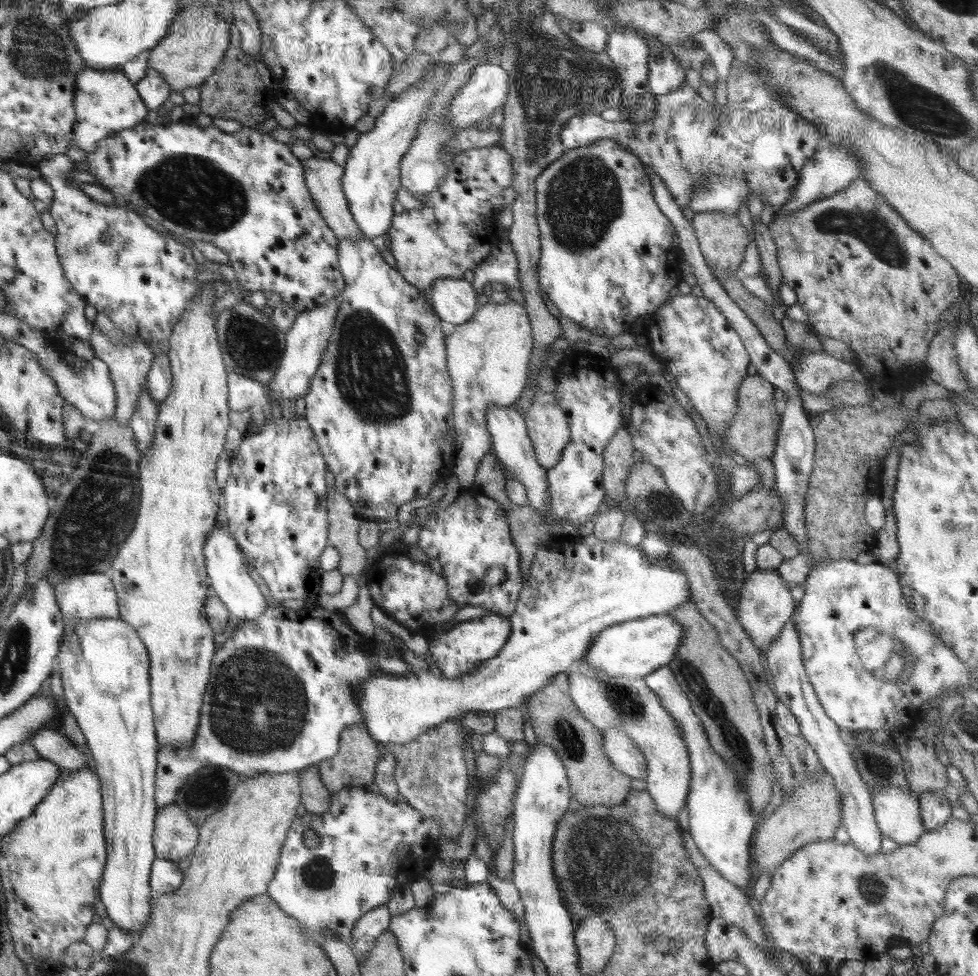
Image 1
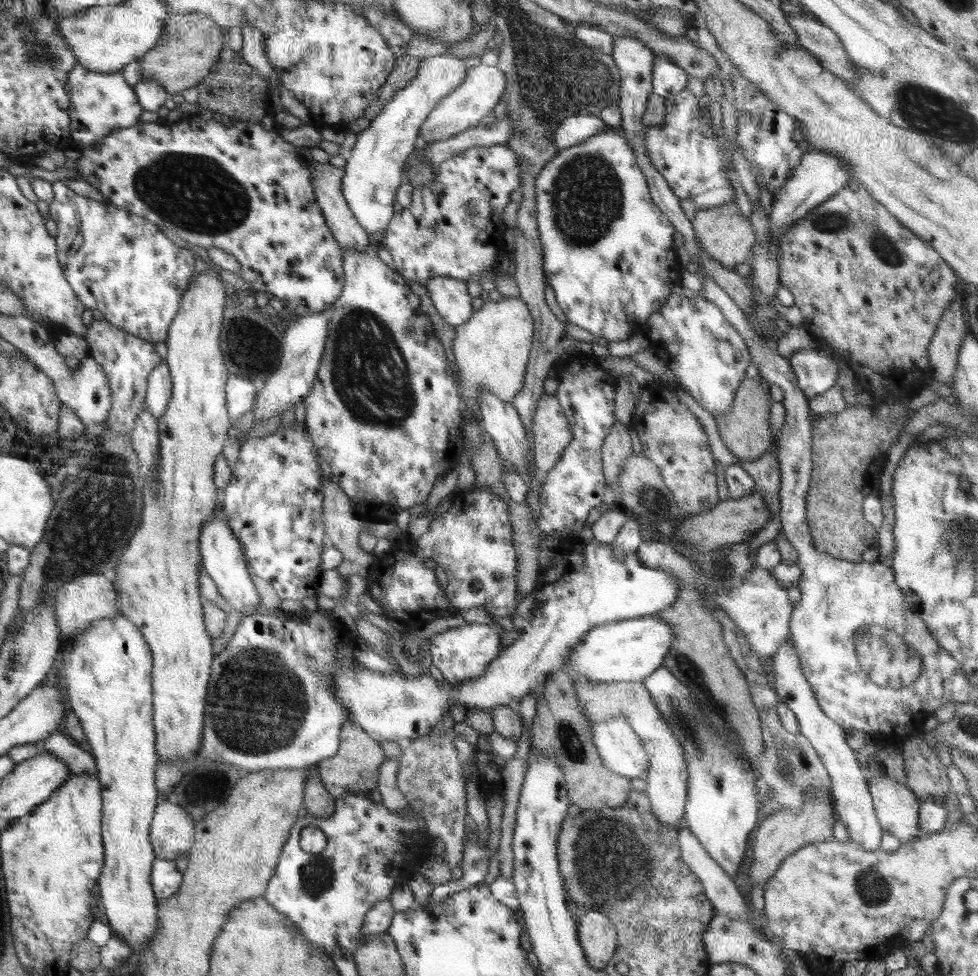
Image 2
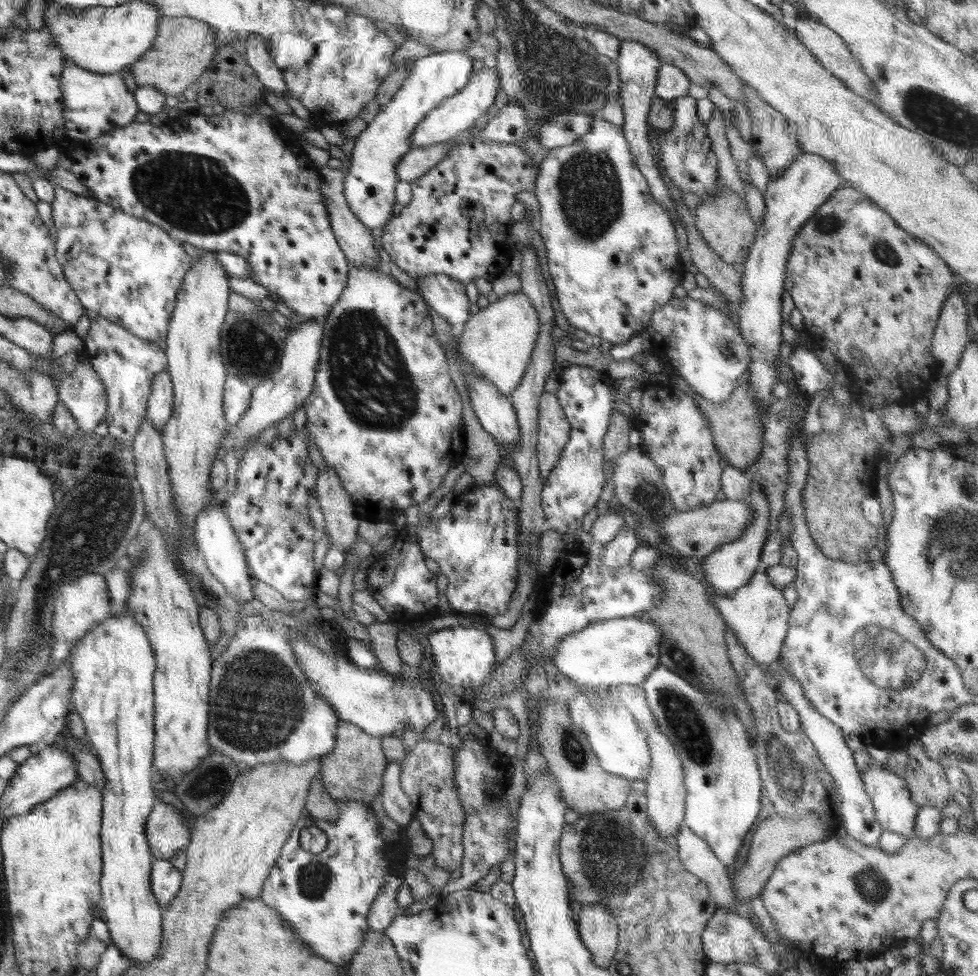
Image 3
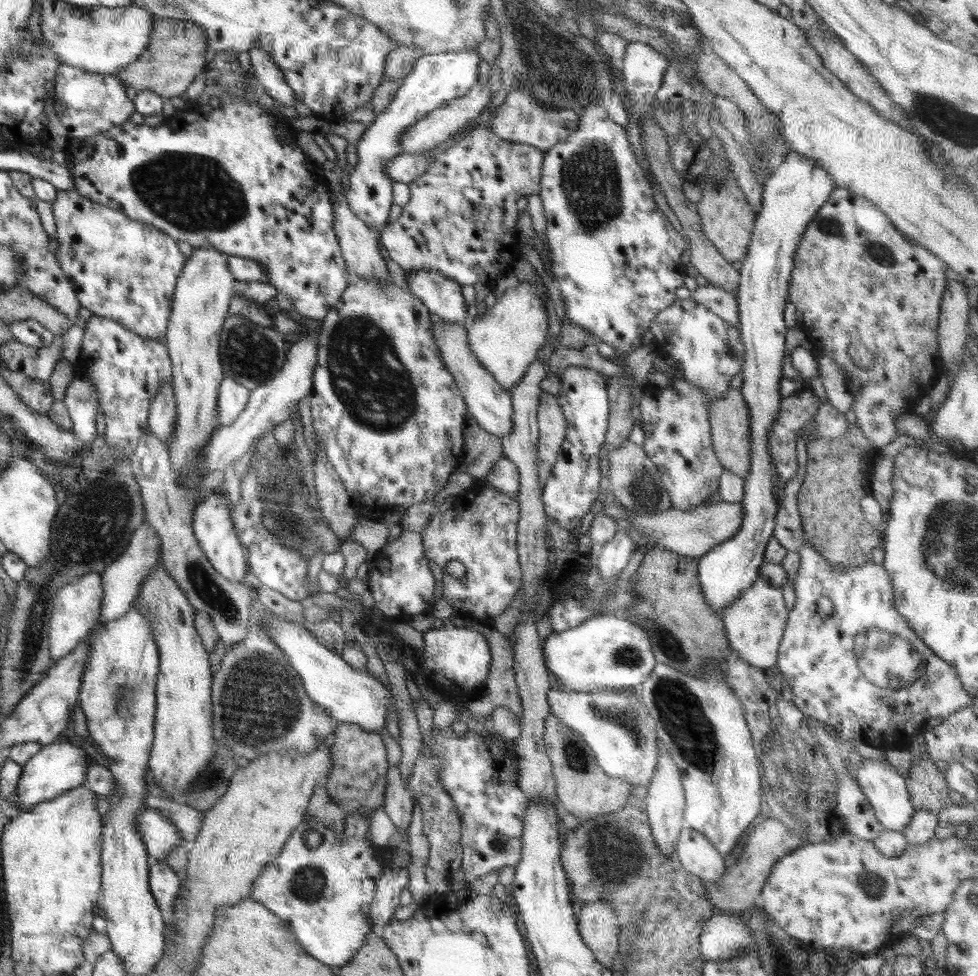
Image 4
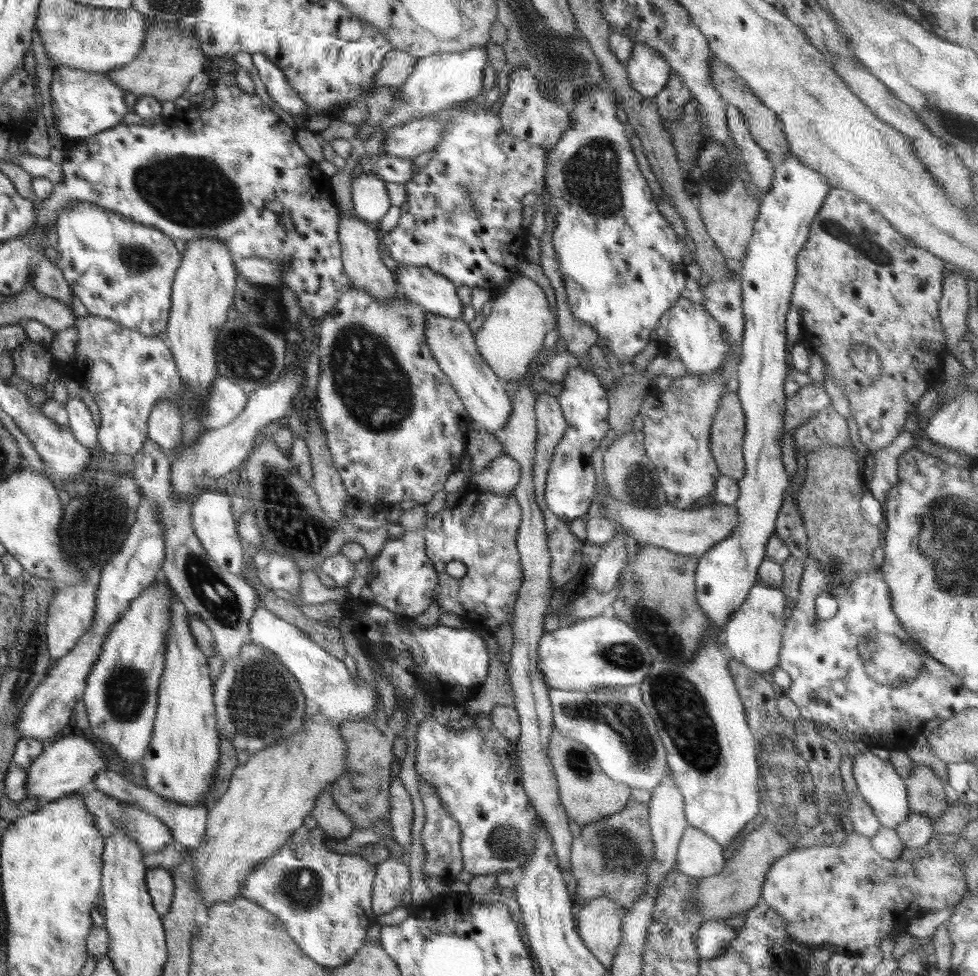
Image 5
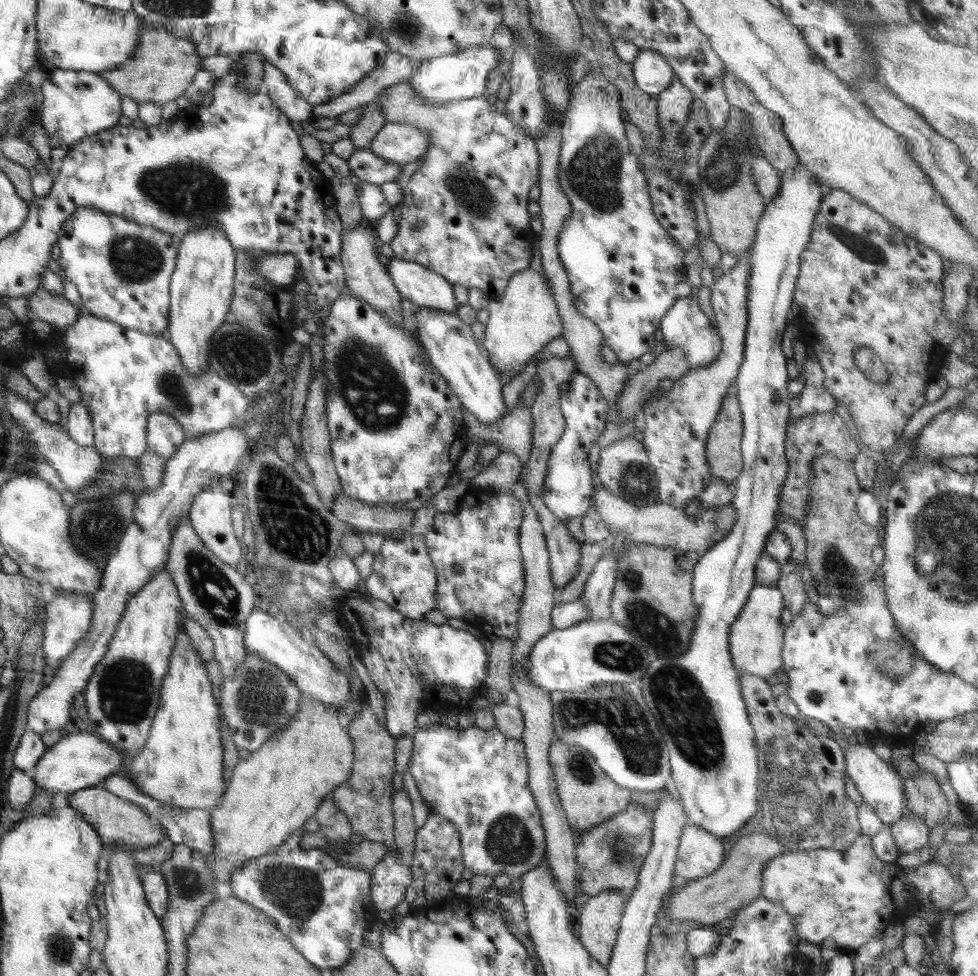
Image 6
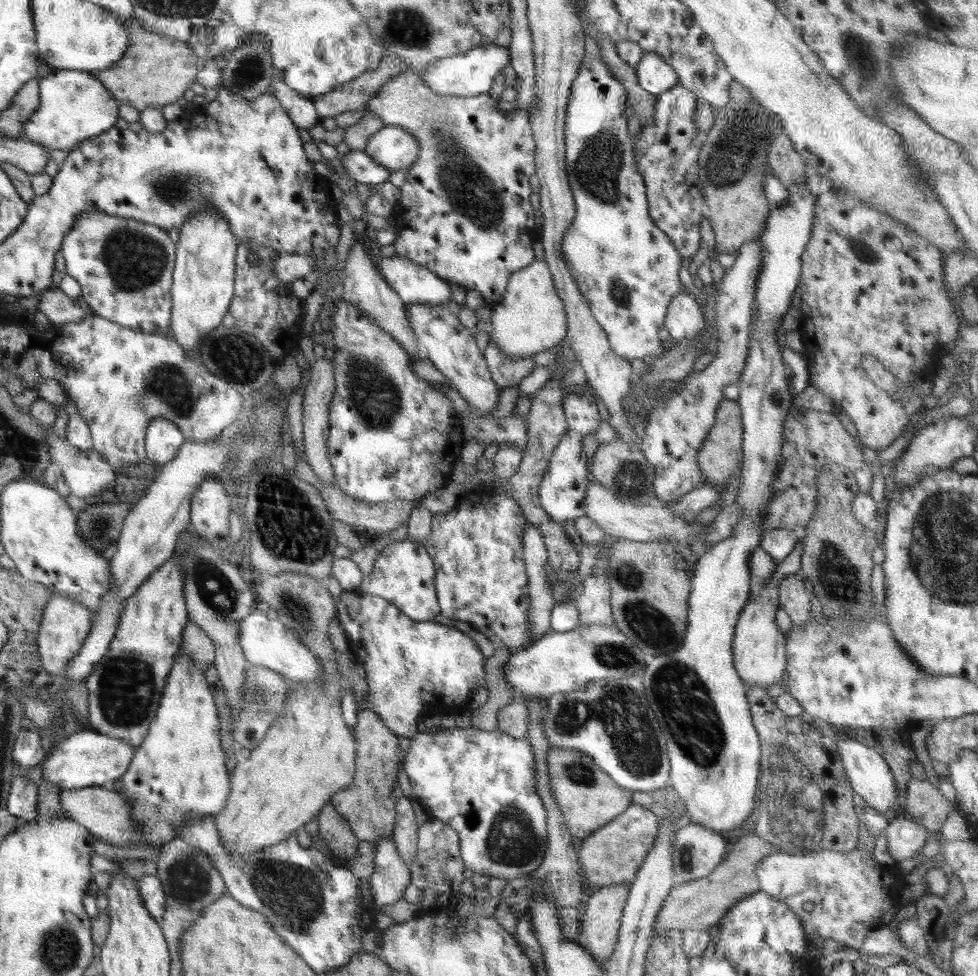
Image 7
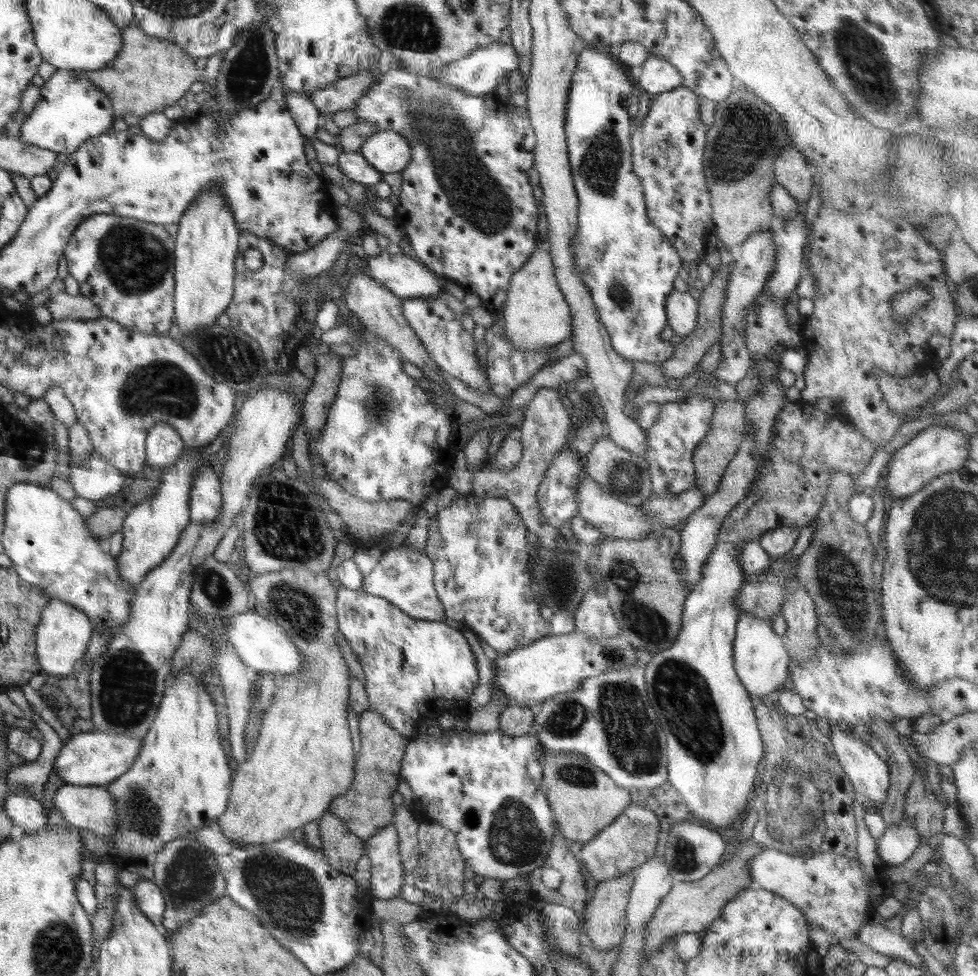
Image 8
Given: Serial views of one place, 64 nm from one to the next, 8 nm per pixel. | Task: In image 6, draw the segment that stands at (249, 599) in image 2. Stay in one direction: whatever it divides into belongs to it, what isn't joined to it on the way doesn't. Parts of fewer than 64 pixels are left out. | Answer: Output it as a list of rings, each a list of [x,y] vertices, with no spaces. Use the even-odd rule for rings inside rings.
[[[218,482],[205,486],[192,501],[189,518],[196,534],[203,540],[206,548],[223,563],[229,564],[232,568],[242,569],[244,563],[245,547],[232,529],[232,504],[226,491]]]

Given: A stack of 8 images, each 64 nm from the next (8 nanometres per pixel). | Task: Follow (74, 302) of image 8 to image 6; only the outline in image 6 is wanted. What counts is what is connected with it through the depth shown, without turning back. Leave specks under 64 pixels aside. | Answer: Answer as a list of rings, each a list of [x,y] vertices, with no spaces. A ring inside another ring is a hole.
[[[42,288],[24,298],[28,301],[28,316],[44,320],[51,324],[54,330],[64,330],[69,324],[74,324],[82,314],[65,296],[44,292]]]

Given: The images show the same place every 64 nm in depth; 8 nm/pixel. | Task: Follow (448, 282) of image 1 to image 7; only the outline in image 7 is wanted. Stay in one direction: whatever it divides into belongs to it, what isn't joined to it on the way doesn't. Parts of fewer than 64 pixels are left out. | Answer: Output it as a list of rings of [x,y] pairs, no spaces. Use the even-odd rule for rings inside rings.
[[[402,256],[381,257],[375,261],[386,283],[405,303],[448,306],[452,292],[448,282],[424,266]]]

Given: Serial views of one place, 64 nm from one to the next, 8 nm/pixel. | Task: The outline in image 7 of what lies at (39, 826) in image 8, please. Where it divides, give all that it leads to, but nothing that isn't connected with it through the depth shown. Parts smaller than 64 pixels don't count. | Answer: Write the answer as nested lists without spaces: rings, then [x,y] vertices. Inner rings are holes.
[[[14,776],[8,798],[9,813],[17,815],[19,823],[37,820],[39,816],[37,799],[40,795],[41,786],[26,779],[26,777]]]

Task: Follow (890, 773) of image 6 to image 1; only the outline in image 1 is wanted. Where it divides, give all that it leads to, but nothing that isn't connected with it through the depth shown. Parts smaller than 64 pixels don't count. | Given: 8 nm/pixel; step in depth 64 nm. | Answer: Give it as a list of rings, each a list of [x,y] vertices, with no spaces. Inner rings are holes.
[[[882,786],[871,794],[873,813],[884,837],[891,838],[899,846],[914,844],[925,832],[919,800],[896,786]]]

